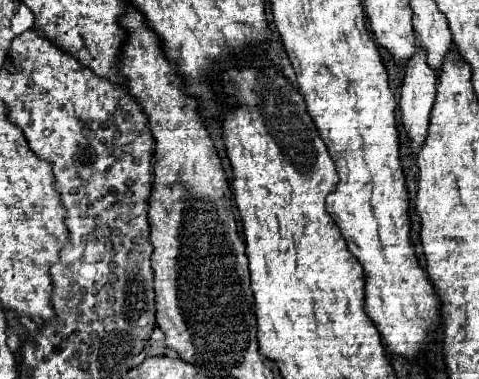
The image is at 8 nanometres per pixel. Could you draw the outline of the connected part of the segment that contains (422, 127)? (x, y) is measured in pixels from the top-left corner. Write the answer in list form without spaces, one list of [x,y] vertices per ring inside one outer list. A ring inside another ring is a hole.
[[[417,47],[415,55],[407,63],[399,101],[403,113],[403,125],[409,133],[413,151],[419,151],[419,147],[427,139],[429,113],[435,101],[435,91],[437,91],[437,73],[433,73],[433,69],[427,65],[425,49]]]

